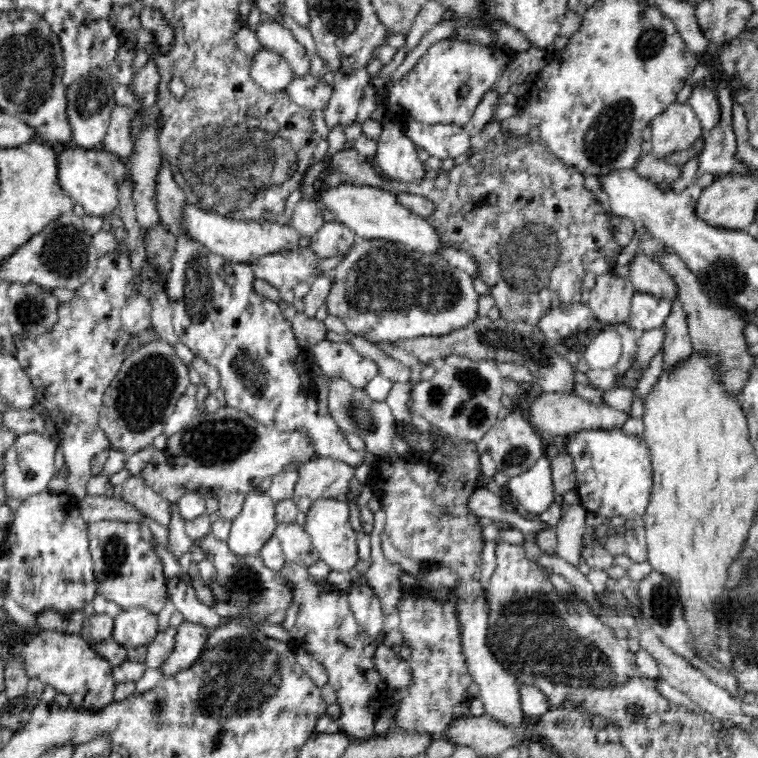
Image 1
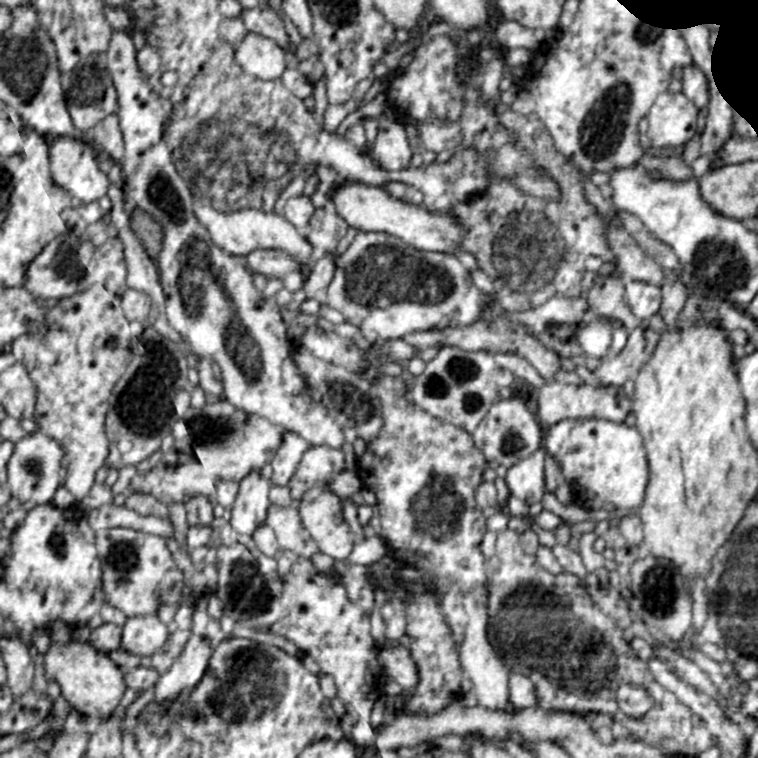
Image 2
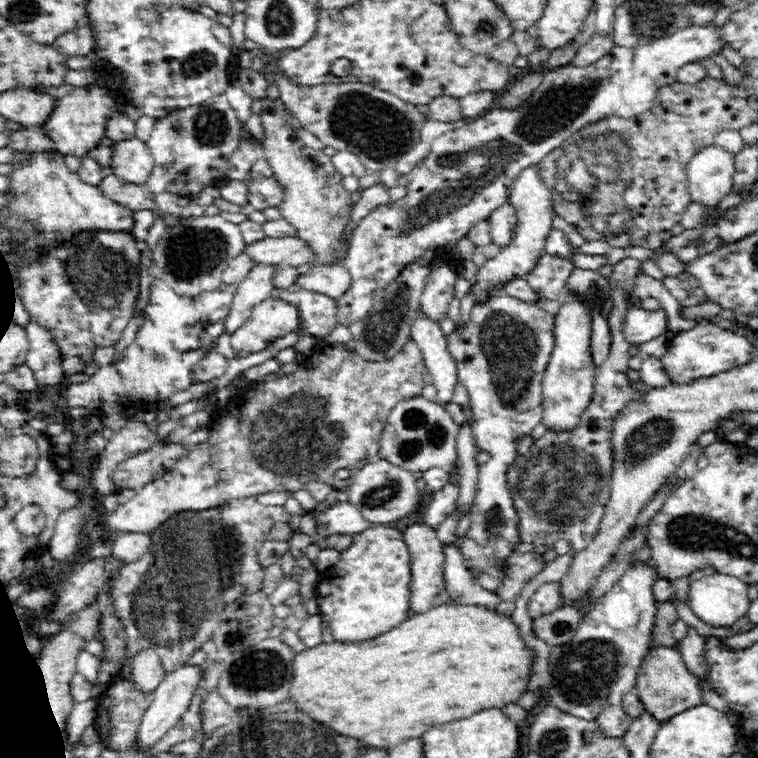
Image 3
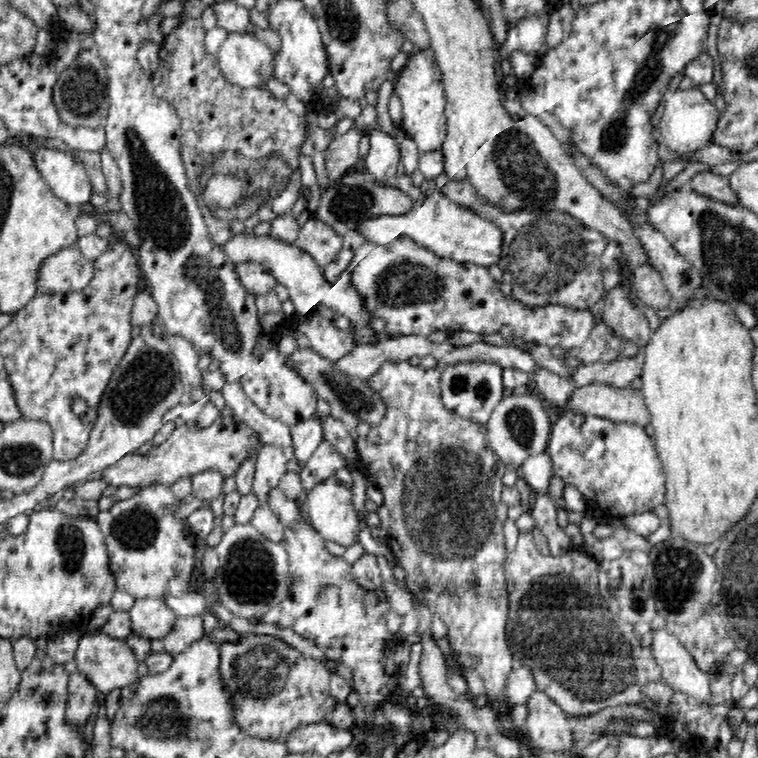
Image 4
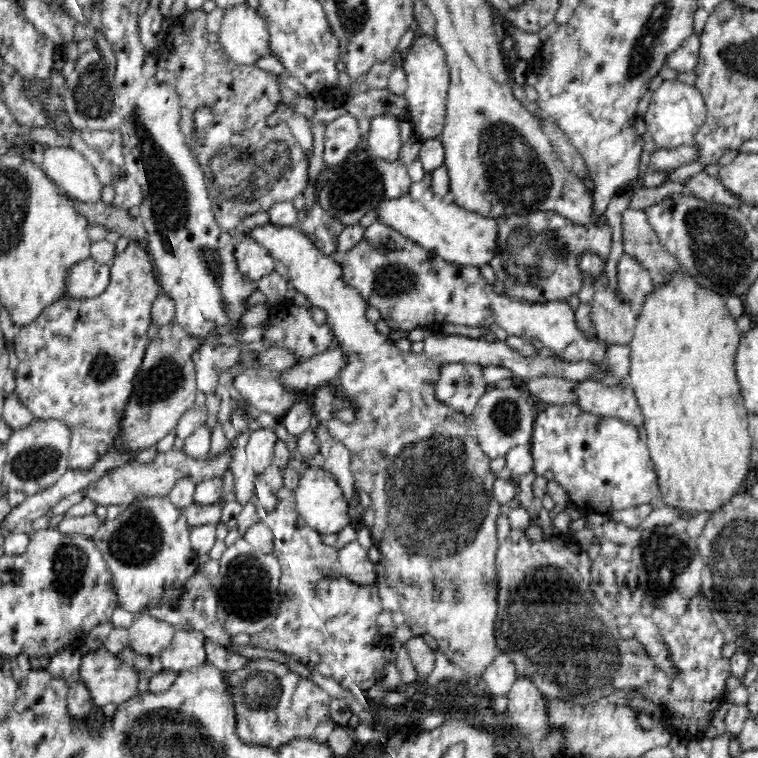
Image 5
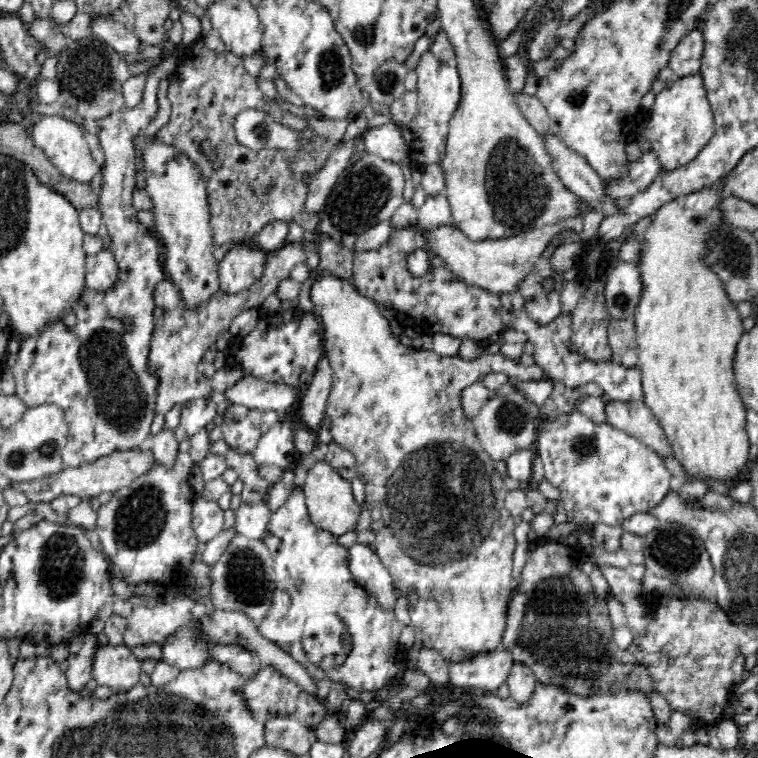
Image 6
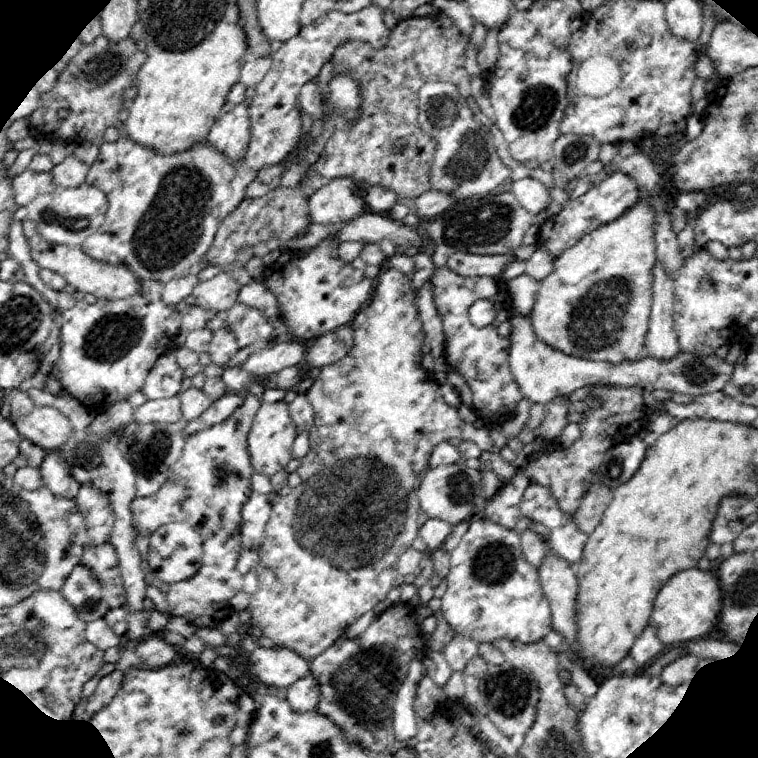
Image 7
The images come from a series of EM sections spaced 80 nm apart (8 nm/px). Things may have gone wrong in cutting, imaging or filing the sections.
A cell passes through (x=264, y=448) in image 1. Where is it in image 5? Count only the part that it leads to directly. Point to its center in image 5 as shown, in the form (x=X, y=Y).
(x=134, y=480)

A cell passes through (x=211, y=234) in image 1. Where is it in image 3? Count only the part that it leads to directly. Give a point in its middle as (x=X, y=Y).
(x=533, y=203)

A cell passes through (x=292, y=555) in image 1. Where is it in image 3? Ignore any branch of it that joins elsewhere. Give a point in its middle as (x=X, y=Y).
(x=257, y=285)

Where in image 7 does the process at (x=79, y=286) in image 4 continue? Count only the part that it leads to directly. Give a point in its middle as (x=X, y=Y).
(x=229, y=138)

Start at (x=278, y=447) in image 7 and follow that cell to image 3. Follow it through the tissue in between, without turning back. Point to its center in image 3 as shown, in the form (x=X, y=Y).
(x=272, y=319)

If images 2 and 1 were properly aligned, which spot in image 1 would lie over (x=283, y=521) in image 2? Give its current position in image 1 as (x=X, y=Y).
(x=288, y=529)

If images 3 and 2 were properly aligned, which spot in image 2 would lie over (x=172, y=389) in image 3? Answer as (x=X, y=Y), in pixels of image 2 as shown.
(x=367, y=619)

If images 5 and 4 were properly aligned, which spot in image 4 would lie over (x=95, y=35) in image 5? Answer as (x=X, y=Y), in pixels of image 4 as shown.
(x=91, y=53)

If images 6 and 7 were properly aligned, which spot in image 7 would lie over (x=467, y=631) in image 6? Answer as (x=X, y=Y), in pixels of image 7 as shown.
(x=290, y=630)

